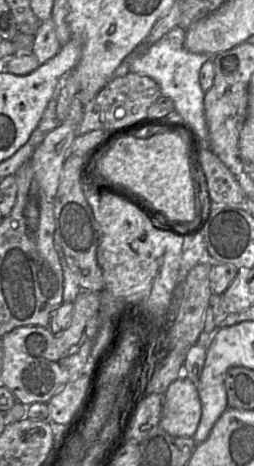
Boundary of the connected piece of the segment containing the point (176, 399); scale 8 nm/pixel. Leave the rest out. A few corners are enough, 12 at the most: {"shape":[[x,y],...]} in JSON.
{"shape":[[181,376],[164,394],[159,426],[193,437],[201,418],[197,386]]}

